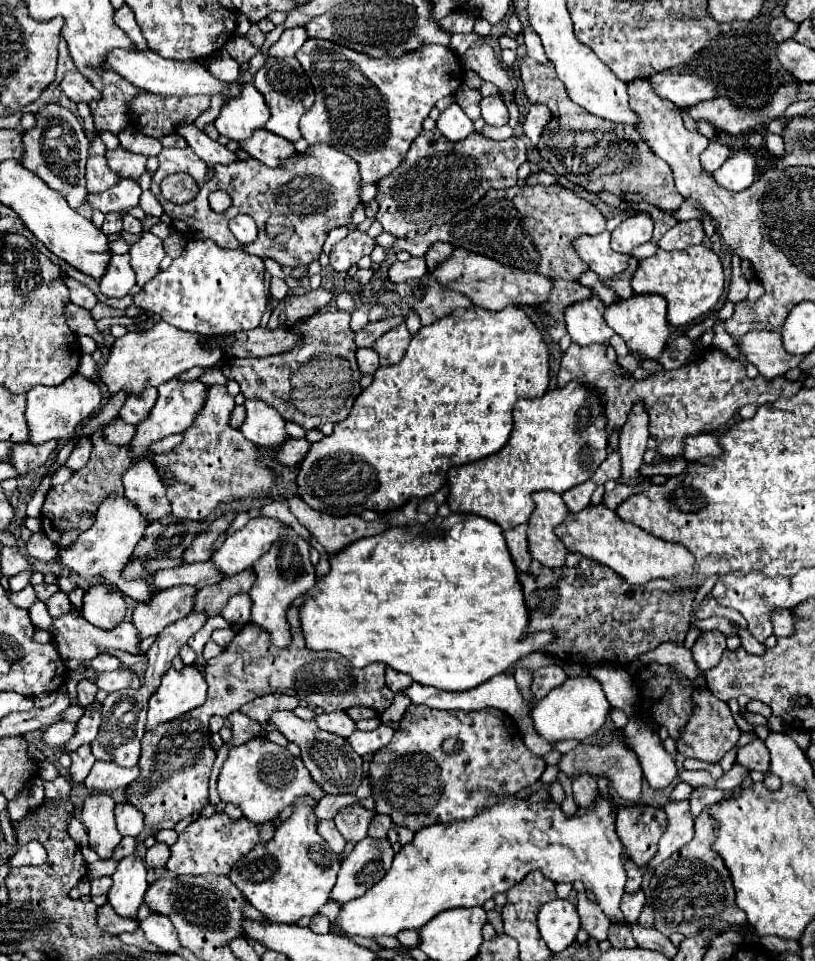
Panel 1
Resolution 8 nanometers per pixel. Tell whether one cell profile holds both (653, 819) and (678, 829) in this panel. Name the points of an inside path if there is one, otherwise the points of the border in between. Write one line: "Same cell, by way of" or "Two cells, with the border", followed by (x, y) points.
Two cells, with the border (648, 868), (648, 864), (655, 858), (655, 855), (657, 855), (659, 841), (661, 840), (663, 833), (665, 833), (665, 831), (667, 830), (667, 815)

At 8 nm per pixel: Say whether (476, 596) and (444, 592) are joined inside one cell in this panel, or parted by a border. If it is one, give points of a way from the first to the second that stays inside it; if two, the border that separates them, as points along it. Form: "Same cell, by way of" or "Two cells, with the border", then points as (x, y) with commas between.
Same cell, by way of (459, 592)

